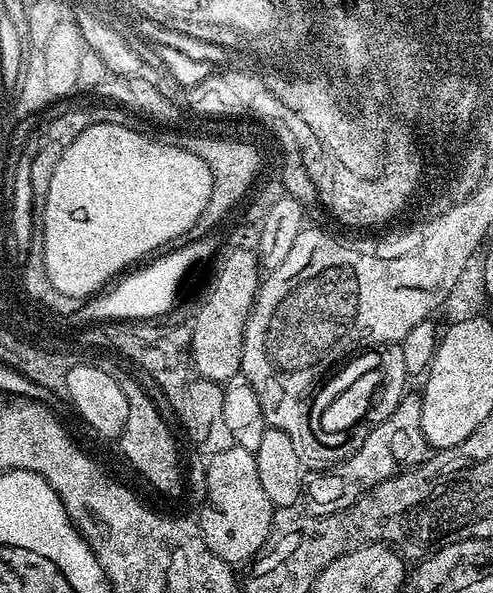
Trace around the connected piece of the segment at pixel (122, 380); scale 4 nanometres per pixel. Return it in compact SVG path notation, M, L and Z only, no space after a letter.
M132 375L117 376L123 394L127 394L127 423L119 437L121 452L125 460L154 488L165 496L177 496L181 492L181 456L177 453L177 440L173 437L170 421L163 419L159 410L151 403L151 398L143 394Z

